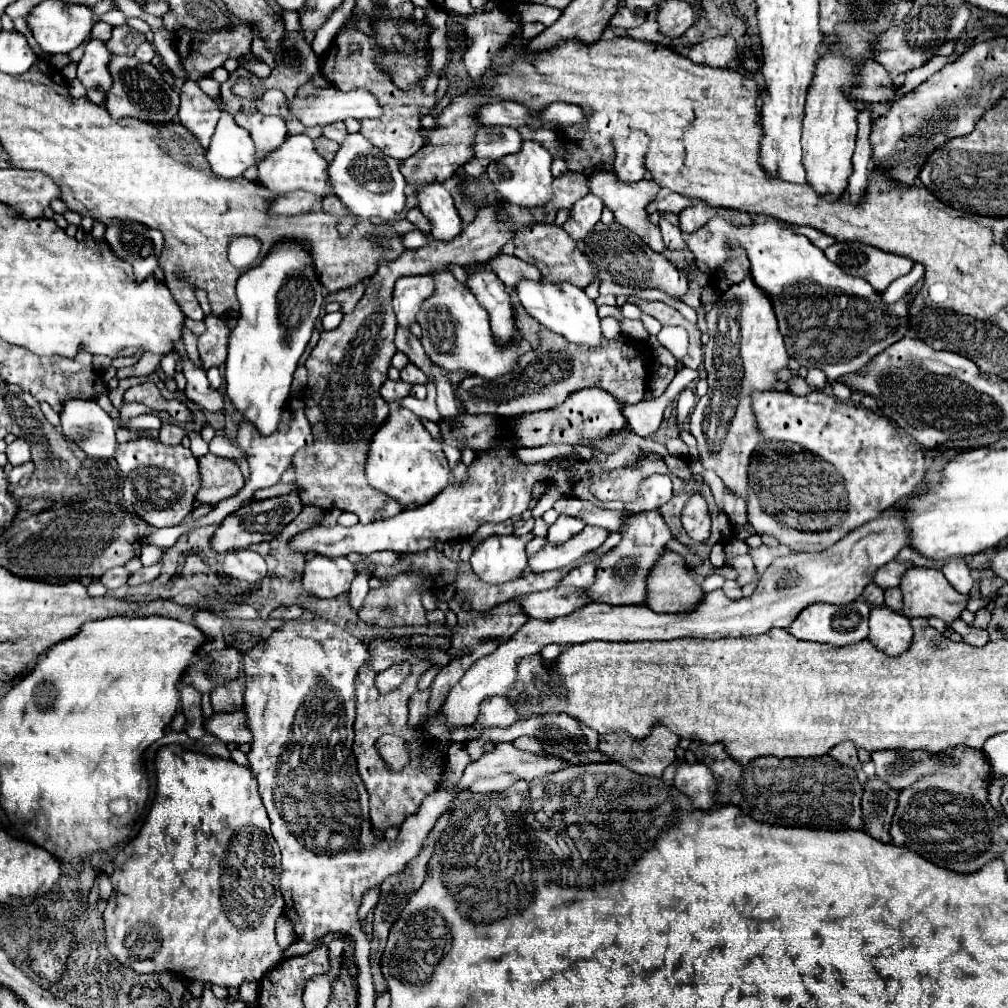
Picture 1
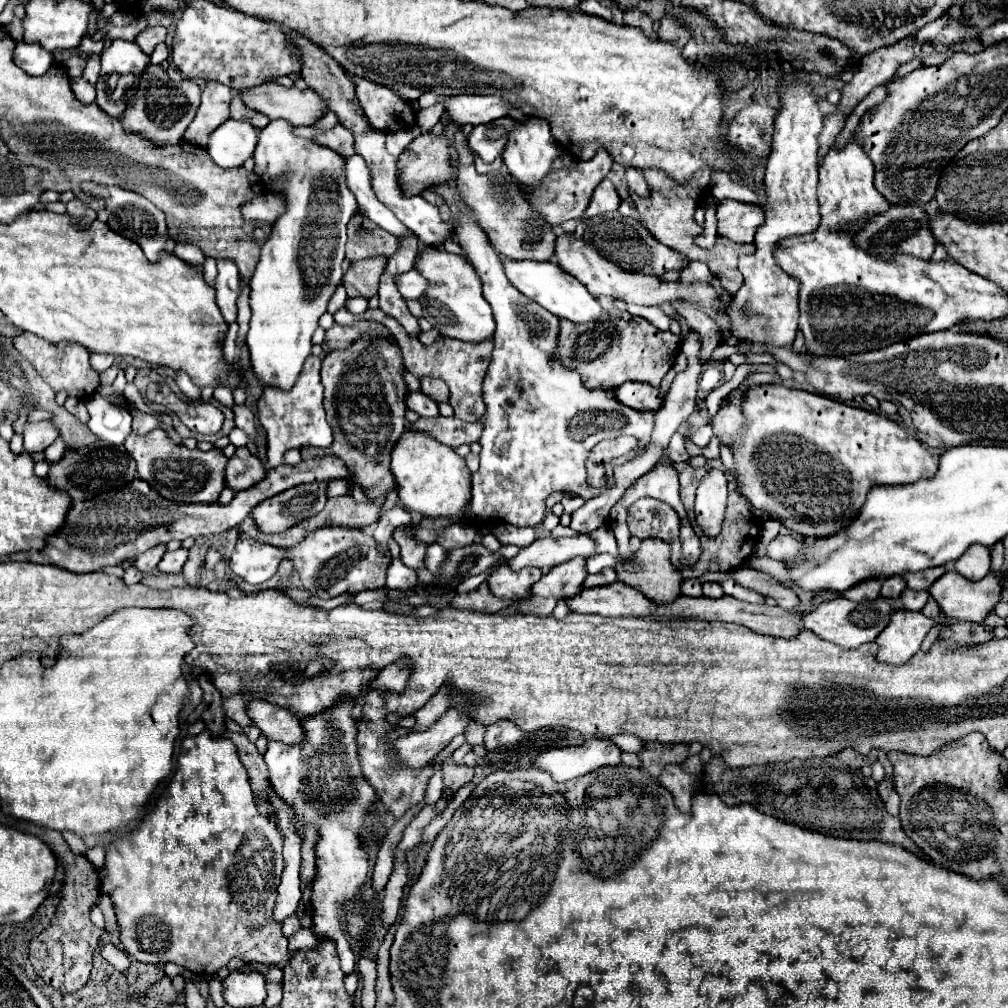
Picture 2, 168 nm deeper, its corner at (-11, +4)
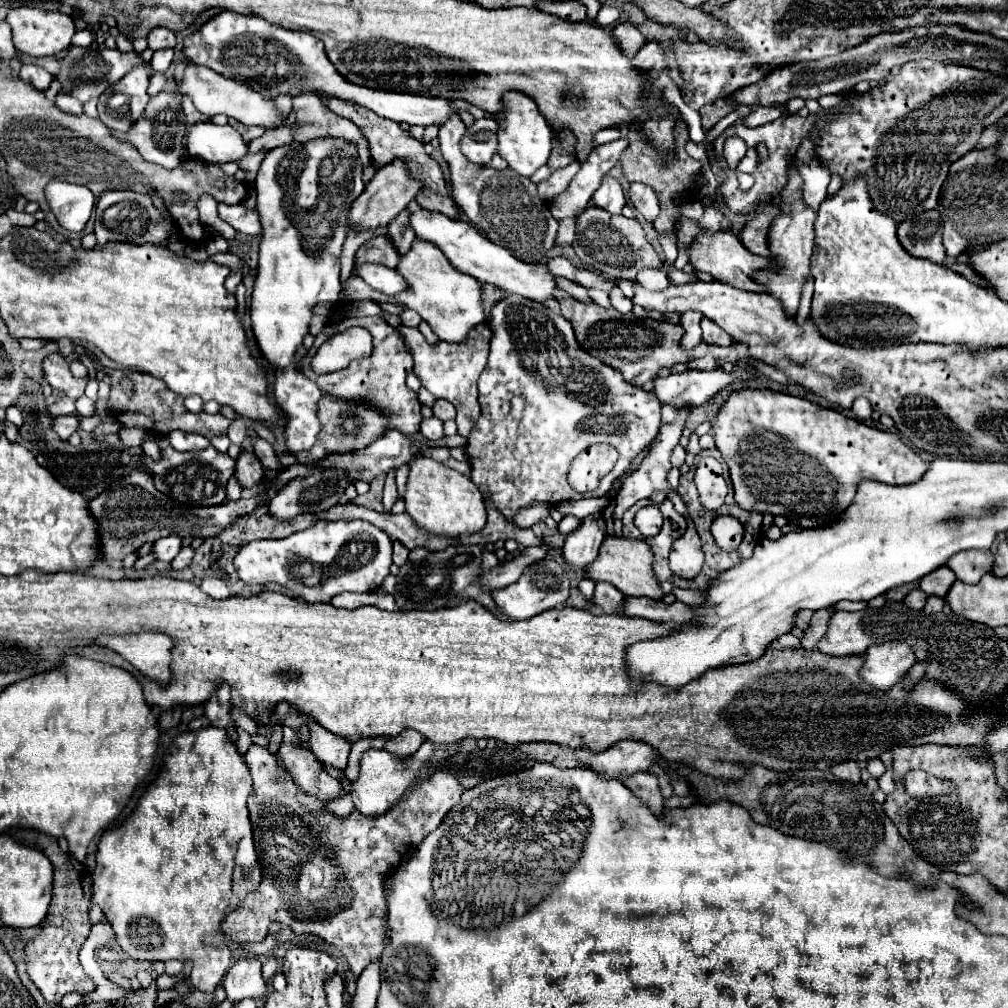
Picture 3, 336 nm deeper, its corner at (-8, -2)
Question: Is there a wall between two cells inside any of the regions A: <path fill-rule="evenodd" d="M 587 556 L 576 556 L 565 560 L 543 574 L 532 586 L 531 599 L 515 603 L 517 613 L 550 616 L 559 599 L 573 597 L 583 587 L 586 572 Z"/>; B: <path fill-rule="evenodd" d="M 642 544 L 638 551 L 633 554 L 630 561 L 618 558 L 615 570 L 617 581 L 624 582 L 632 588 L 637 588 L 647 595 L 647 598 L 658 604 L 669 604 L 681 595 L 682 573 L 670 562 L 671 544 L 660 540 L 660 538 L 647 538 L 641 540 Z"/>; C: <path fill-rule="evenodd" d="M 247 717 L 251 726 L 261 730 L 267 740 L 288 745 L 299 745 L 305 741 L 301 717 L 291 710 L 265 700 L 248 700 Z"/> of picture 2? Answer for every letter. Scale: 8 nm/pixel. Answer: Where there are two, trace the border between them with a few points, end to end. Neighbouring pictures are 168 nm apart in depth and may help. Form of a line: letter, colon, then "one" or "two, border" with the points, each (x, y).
A: one
B: one
C: one

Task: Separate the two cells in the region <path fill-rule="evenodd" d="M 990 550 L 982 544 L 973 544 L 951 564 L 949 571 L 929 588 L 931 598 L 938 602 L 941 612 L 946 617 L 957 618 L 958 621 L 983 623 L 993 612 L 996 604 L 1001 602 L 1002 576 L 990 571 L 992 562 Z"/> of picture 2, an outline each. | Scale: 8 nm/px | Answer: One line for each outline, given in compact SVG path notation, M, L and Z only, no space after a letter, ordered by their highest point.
M973 544L951 564L951 567L968 580L982 580L990 572L992 562L990 550L982 544Z
M952 567L929 588L931 598L938 602L941 612L946 617L957 618L958 621L979 623L986 621L987 616L993 612L996 604L1001 602L1002 592L1002 576L995 572L990 571L982 580L972 581L955 572Z

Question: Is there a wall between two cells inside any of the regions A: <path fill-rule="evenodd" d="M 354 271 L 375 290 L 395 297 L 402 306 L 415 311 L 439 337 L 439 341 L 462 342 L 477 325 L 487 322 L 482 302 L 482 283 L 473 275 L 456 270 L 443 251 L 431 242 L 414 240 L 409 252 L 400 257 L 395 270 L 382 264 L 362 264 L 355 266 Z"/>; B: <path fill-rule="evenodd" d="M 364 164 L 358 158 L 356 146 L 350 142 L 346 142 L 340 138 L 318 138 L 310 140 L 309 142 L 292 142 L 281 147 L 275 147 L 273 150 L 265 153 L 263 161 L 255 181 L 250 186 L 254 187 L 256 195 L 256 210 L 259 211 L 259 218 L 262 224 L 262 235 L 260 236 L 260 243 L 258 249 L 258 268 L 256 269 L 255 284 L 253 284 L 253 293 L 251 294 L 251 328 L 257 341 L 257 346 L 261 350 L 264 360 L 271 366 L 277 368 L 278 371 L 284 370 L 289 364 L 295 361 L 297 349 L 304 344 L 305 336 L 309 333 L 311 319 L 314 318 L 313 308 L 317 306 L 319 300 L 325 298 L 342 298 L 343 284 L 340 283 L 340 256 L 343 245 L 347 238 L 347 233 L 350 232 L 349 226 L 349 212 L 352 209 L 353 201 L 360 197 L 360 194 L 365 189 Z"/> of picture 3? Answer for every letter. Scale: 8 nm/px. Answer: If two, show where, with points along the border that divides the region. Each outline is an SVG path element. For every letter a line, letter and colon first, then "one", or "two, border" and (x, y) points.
A: two, border (396, 268), (409, 285), (407, 289), (402, 290), (395, 297)
B: one

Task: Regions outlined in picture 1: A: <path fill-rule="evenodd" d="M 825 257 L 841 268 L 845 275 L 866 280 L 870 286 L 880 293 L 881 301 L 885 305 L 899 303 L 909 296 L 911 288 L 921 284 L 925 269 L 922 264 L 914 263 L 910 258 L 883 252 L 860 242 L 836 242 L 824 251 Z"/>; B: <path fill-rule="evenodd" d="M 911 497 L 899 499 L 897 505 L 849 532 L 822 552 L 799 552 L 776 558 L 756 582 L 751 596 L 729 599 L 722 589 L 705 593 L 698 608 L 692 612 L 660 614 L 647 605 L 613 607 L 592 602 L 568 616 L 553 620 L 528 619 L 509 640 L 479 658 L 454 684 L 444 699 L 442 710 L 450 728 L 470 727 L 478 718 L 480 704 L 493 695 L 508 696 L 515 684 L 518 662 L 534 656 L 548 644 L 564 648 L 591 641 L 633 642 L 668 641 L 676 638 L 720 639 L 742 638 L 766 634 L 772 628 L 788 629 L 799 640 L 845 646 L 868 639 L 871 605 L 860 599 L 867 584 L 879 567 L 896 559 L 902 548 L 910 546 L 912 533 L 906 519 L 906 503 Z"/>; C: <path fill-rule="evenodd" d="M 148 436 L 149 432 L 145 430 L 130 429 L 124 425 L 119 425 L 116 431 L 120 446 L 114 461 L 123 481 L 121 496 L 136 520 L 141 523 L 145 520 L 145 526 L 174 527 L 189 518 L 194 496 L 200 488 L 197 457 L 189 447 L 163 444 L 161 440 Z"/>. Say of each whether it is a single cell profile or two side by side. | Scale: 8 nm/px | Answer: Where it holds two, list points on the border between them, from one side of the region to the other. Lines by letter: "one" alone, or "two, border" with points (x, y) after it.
A: two, border (914, 263), (906, 273), (897, 277), (880, 293)
B: two, border (859, 599), (838, 604), (810, 603), (790, 622), (788, 628)
C: two, border (147, 437), (133, 440), (120, 443)

